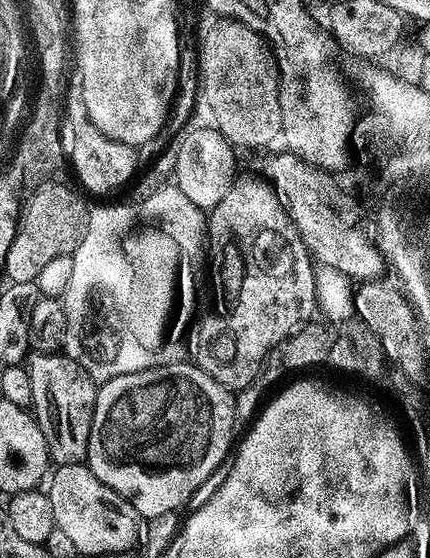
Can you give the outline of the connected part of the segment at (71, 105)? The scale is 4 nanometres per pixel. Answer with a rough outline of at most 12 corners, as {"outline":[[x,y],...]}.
{"outline":[[68,87],[67,162],[93,194],[128,187],[136,149],[99,132]]}

